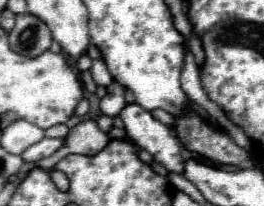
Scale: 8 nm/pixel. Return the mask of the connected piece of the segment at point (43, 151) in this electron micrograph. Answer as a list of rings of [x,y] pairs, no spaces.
[[[44,137],[42,141],[30,145],[24,153],[22,153],[22,159],[28,163],[28,161],[40,161],[44,157],[50,157],[58,147],[62,145],[62,139],[48,139]]]

